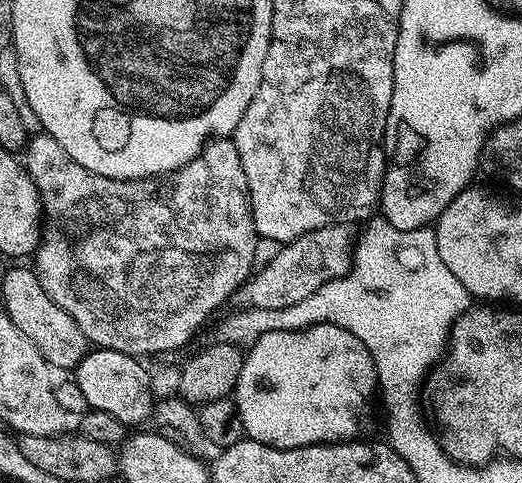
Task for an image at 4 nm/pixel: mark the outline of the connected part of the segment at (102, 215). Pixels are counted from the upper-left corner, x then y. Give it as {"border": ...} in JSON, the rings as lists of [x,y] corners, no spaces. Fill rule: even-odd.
{"border":[[[42,131],[30,136],[28,145],[23,150],[23,164],[41,196],[43,228],[41,241],[35,254],[35,272],[39,283],[43,283],[43,291],[79,323],[83,335],[94,346],[102,349],[114,349],[120,353],[128,353],[131,357],[145,359],[148,353],[165,353],[168,349],[181,349],[193,337],[193,332],[208,319],[224,301],[228,302],[237,292],[240,285],[245,284],[254,272],[253,260],[257,257],[257,228],[253,222],[253,212],[249,202],[247,175],[243,173],[243,163],[239,163],[239,151],[231,139],[213,139],[206,144],[200,153],[185,162],[183,167],[162,172],[160,177],[140,177],[134,181],[111,179],[107,175],[99,175],[87,167],[79,167],[55,143],[55,139]]]}

